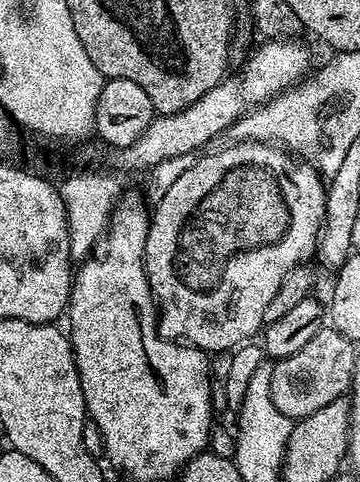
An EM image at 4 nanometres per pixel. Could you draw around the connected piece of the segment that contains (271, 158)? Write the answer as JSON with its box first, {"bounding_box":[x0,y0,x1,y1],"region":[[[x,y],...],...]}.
{"bounding_box":[145,140,327,352],"region":[[[241,140],[236,143],[238,146],[225,146],[222,150],[217,150],[214,154],[209,154],[206,158],[198,157],[191,168],[187,168],[187,172],[183,172],[183,176],[179,176],[179,180],[175,180],[175,184],[171,184],[171,188],[167,188],[167,192],[156,199],[155,205],[151,210],[151,217],[149,220],[149,231],[147,232],[147,240],[145,241],[145,271],[147,272],[147,280],[149,287],[153,293],[153,297],[159,307],[159,329],[163,337],[172,339],[174,337],[173,330],[178,330],[182,334],[180,337],[184,339],[188,345],[197,347],[198,350],[206,352],[214,352],[213,350],[226,350],[232,352],[236,350],[242,343],[248,343],[253,333],[260,331],[266,325],[263,320],[263,312],[267,312],[267,304],[271,304],[275,292],[279,292],[279,284],[283,284],[283,276],[287,276],[287,272],[291,272],[296,266],[308,263],[310,259],[316,255],[317,244],[321,237],[321,228],[325,224],[325,191],[327,189],[326,183],[323,181],[322,175],[318,174],[308,162],[298,160],[292,153],[286,152],[282,147],[268,142],[255,142],[252,140]]]}

